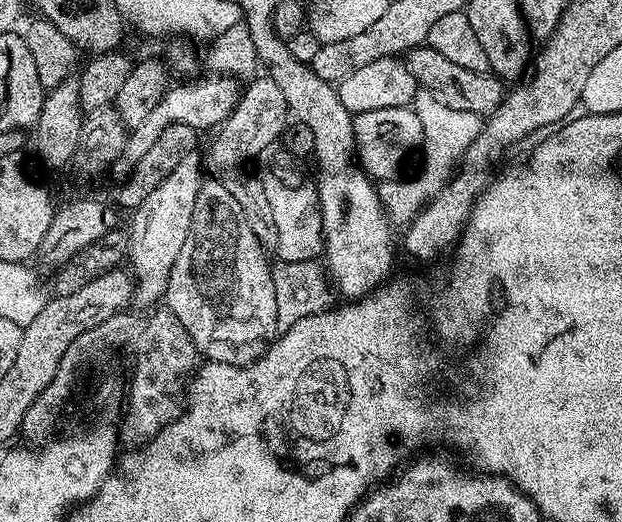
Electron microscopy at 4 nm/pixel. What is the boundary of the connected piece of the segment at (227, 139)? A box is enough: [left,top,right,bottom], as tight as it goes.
[204,74,289,249]

